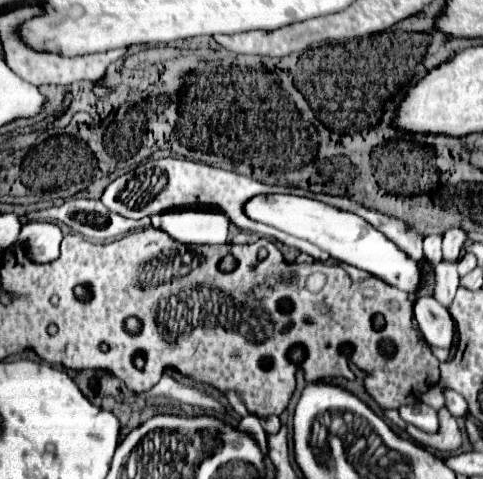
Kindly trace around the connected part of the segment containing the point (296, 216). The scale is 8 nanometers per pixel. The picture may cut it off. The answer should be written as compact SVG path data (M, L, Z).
M262 194L260 198L252 198L246 204L246 214L258 222L270 224L286 234L292 234L296 238L304 238L318 248L326 250L332 258L350 264L354 268L360 268L364 272L370 272L372 276L384 280L386 284L408 292L410 296L416 296L422 282L422 270L420 262L408 256L404 250L394 246L392 240L388 240L380 230L370 226L364 218L358 218L352 212L336 210L334 206L328 206L318 200L300 198L292 194Z

